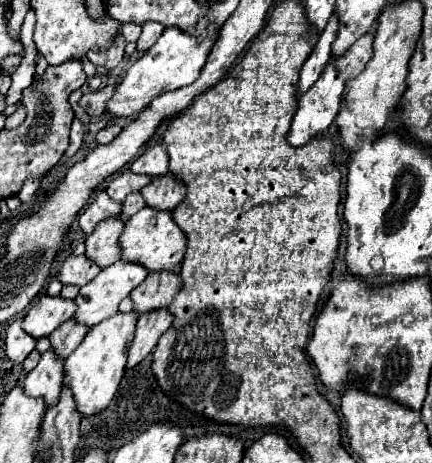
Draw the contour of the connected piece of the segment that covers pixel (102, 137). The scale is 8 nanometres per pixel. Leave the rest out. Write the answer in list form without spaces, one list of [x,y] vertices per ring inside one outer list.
[[[106,125],[104,129],[100,129],[100,131],[96,133],[96,141],[98,141],[98,143],[110,143],[120,131],[122,131],[120,125]]]

